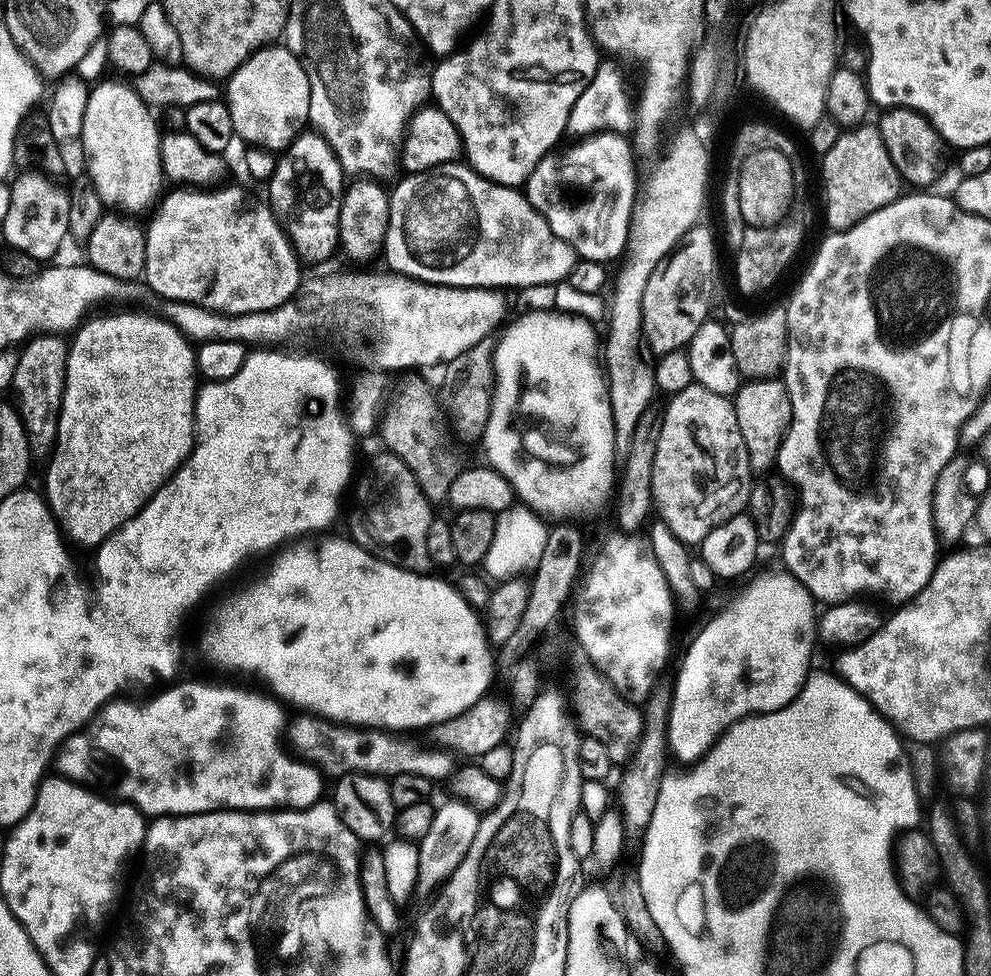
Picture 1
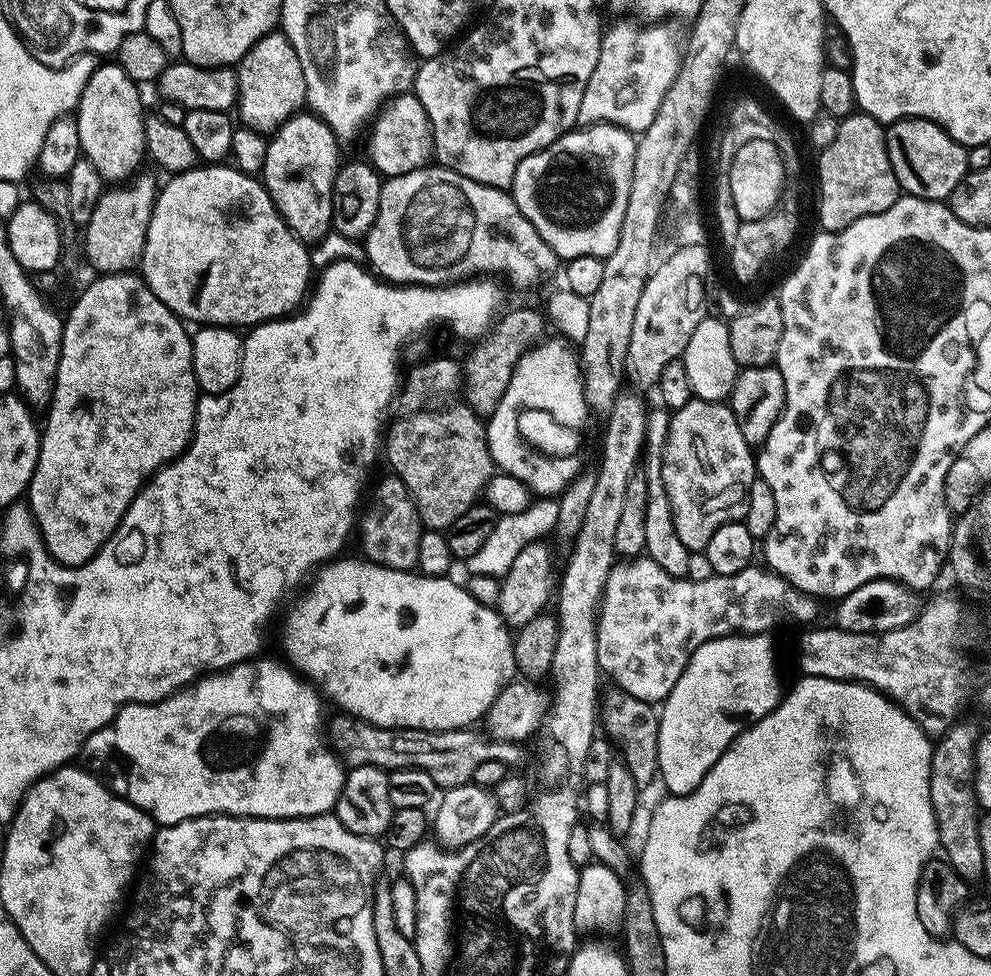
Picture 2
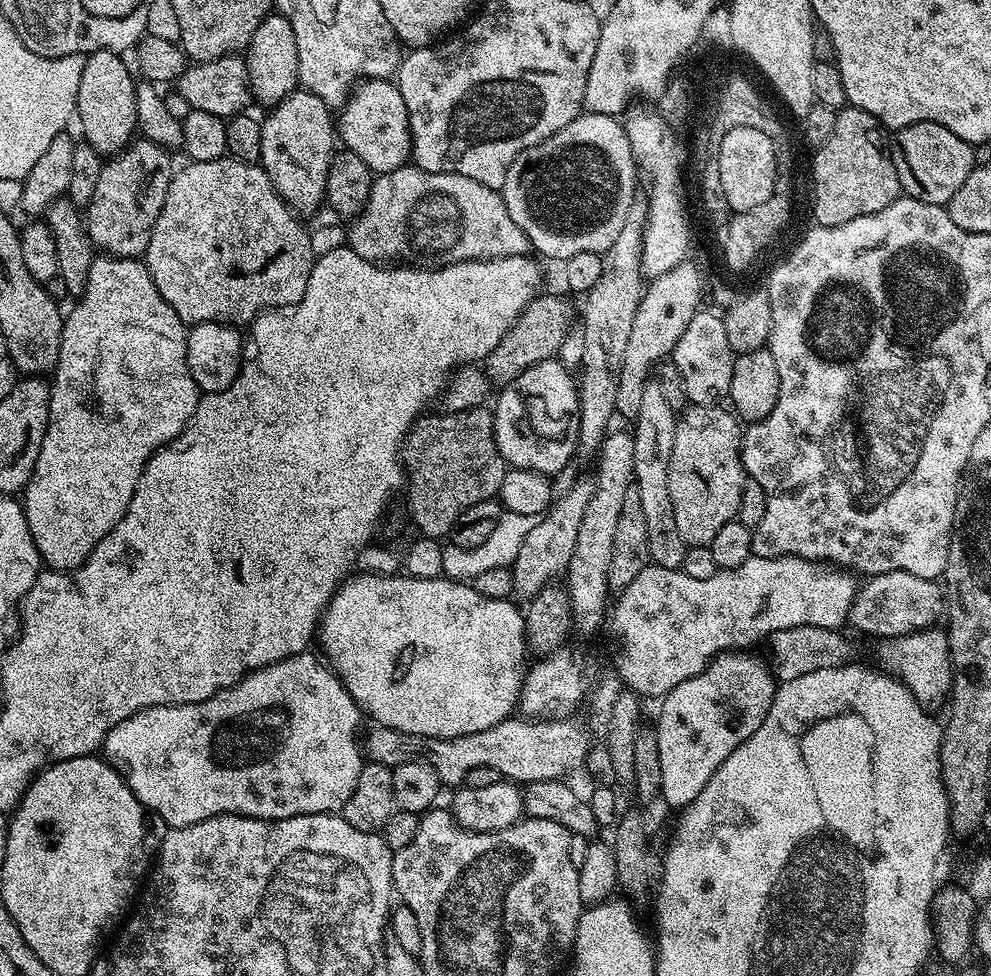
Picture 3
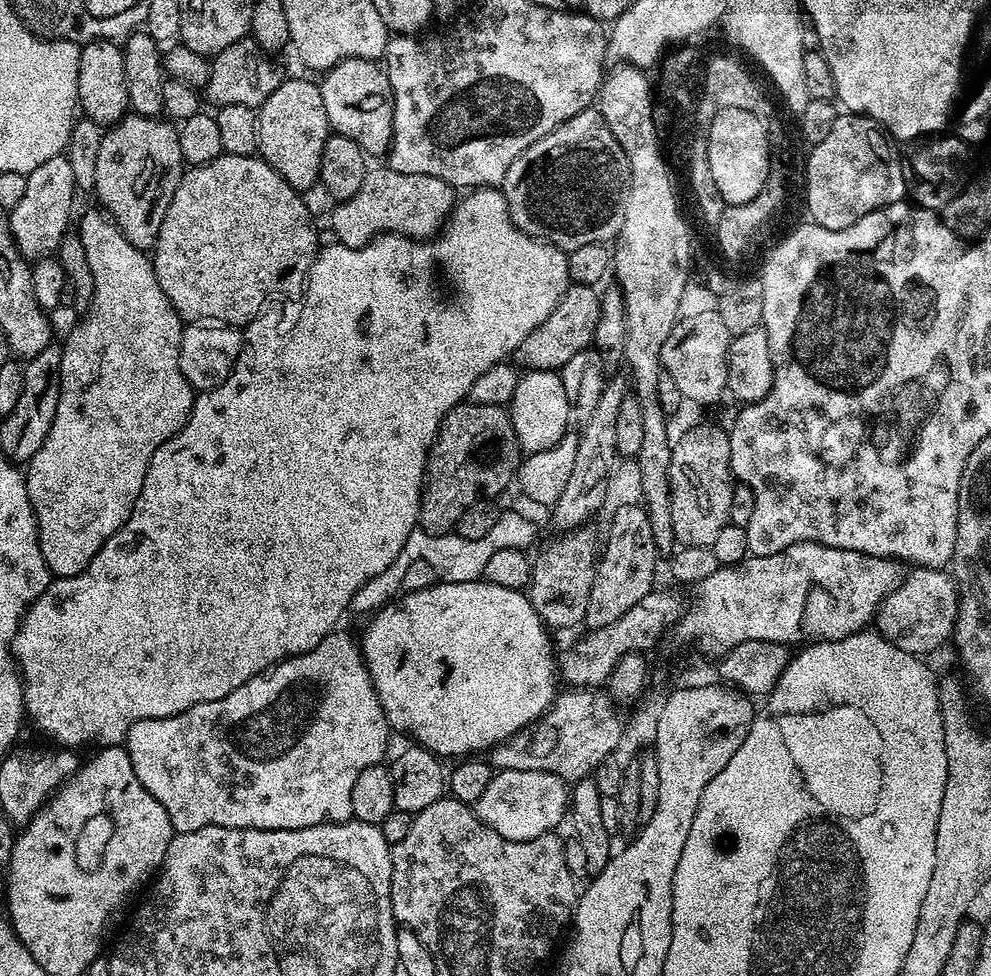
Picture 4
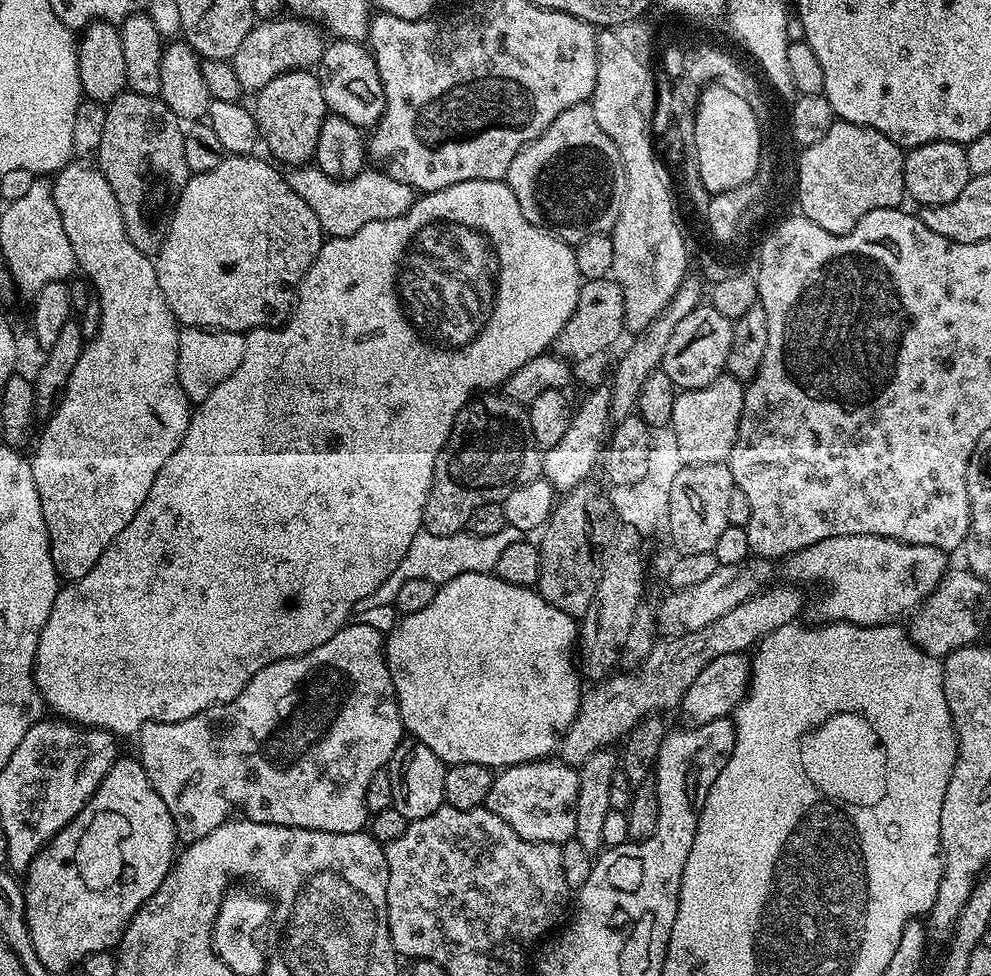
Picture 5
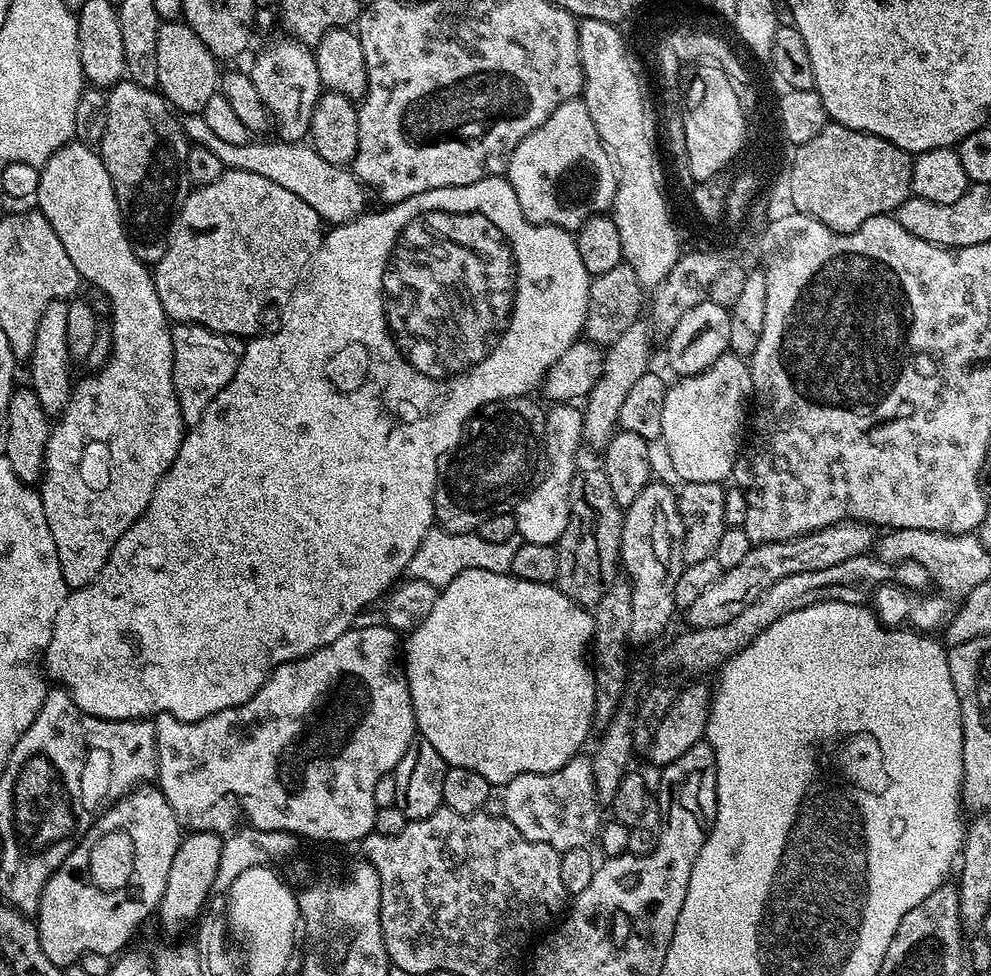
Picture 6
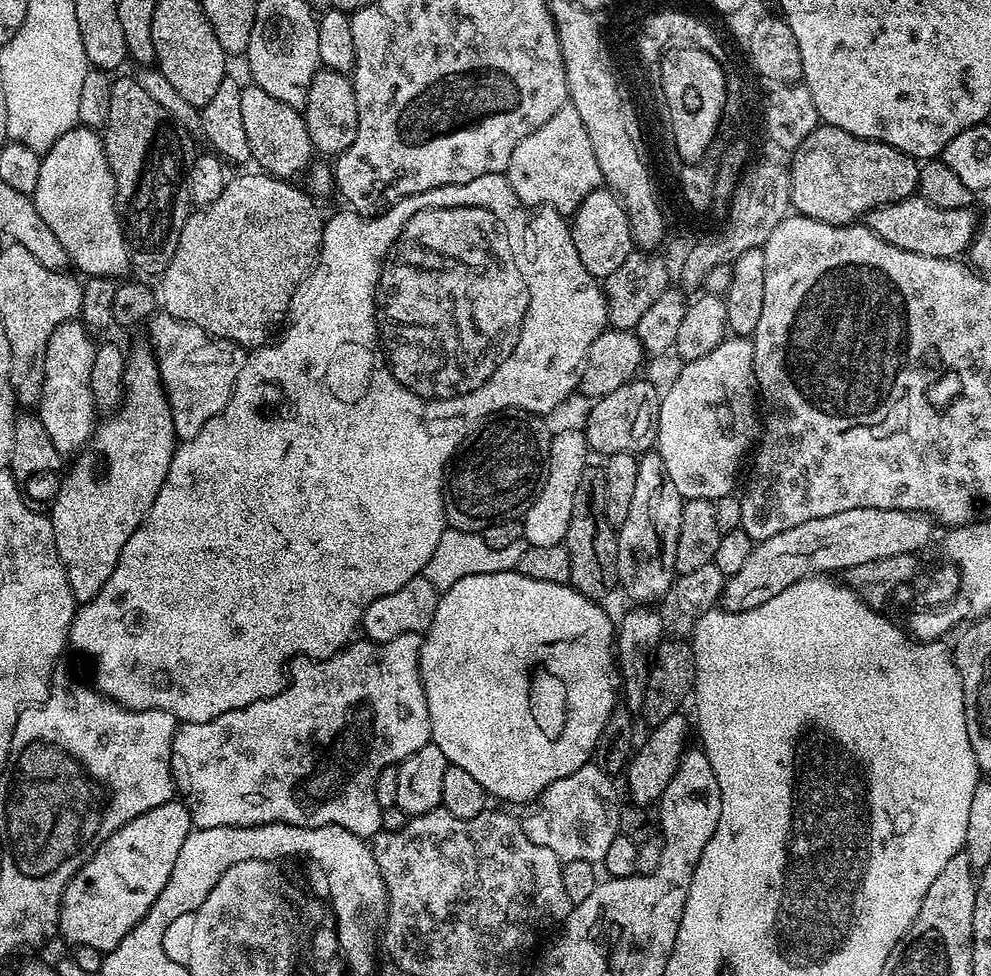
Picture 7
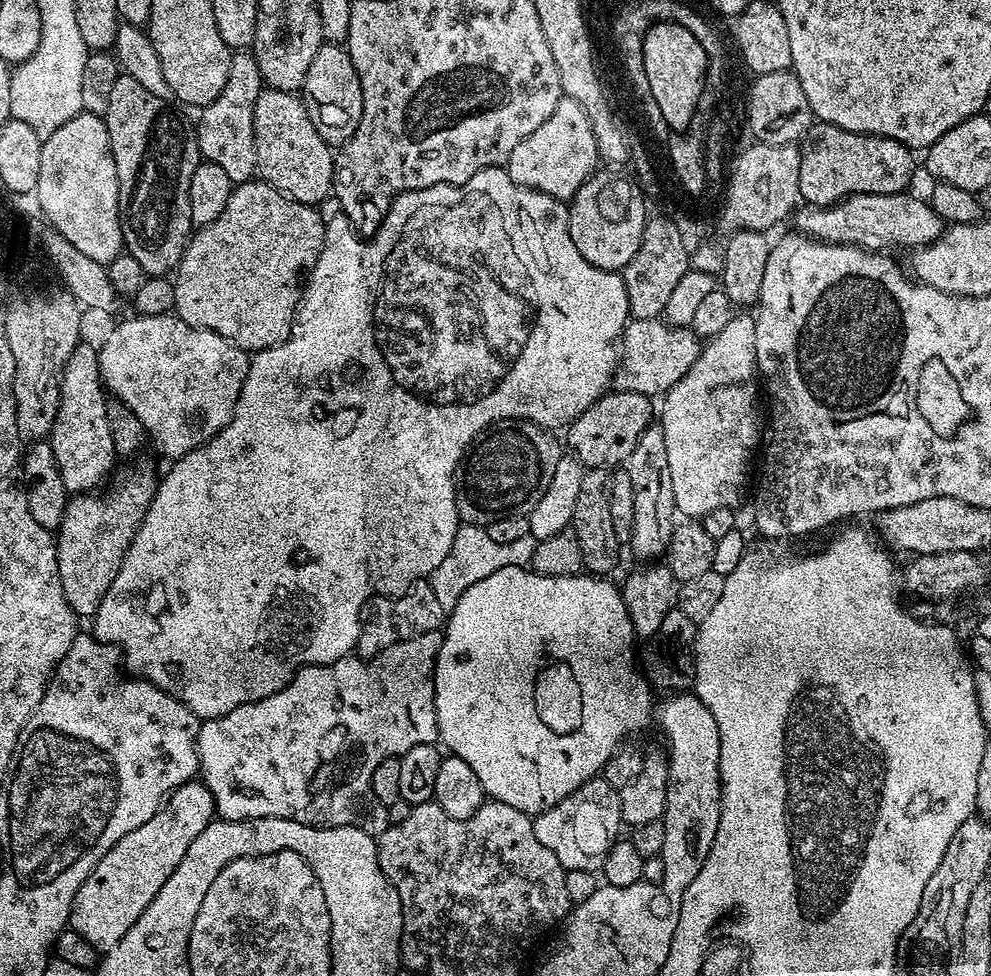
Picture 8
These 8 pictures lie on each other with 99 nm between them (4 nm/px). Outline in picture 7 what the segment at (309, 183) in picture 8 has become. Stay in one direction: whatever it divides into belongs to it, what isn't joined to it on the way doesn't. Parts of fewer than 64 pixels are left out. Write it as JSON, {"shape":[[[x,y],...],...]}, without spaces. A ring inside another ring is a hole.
{"shape":[[[251,82],[241,87],[240,98],[242,122],[246,129],[246,139],[250,141],[252,160],[260,163],[267,175],[277,178],[292,178],[295,172],[302,172],[313,159],[311,156],[314,156],[314,149],[301,109],[292,108],[286,102],[278,102],[278,98],[266,94],[266,90]]]}

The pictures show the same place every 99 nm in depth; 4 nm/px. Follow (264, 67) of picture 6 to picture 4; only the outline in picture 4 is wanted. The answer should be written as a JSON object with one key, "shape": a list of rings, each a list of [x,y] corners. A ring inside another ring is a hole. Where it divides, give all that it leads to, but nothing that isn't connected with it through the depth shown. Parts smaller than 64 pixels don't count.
{"shape":[[[281,79],[278,90],[260,105],[256,118],[259,155],[291,188],[317,187],[322,166],[322,146],[326,146],[330,129],[326,106],[322,106],[319,83],[308,80]]]}

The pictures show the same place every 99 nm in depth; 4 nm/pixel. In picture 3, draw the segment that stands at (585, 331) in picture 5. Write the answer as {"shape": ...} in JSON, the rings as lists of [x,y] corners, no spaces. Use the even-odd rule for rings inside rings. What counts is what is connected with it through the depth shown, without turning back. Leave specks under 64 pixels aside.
{"shape":[[[537,294],[532,299],[514,322],[514,326],[502,338],[502,342],[498,342],[498,346],[494,346],[494,350],[488,355],[488,376],[497,386],[514,382],[518,374],[530,370],[530,366],[538,362],[553,359],[559,353],[563,340],[573,331],[572,304],[567,300],[569,297],[544,295]]]}

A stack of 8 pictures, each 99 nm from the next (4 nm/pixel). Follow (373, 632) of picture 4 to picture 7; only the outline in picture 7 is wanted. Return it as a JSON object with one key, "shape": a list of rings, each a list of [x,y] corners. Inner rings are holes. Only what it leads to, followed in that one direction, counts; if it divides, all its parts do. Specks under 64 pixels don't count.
{"shape":[[[515,570],[467,576],[454,582],[454,586],[450,586],[450,590],[440,596],[434,622],[430,622],[428,631],[423,633],[420,642],[420,681],[430,714],[431,743],[436,744],[442,754],[446,754],[449,764],[462,766],[462,770],[482,782],[489,797],[530,802],[550,782],[558,782],[558,778],[566,778],[566,774],[574,774],[574,770],[589,763],[605,715],[603,692],[614,688],[614,620],[600,607],[597,601],[588,599],[568,584],[534,582],[534,578],[526,578]]]}

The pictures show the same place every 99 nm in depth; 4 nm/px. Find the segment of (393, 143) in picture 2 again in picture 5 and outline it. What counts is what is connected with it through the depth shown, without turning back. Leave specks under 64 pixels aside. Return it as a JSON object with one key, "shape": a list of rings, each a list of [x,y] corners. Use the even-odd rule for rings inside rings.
{"shape":[[[337,40],[325,43],[318,65],[318,79],[329,113],[346,118],[362,130],[375,128],[384,113],[385,98],[376,59],[359,40]]]}

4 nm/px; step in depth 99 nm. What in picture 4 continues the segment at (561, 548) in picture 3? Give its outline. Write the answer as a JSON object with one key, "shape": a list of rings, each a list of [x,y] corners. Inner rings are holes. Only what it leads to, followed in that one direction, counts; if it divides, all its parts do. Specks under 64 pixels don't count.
{"shape":[[[616,376],[608,385],[599,389],[594,412],[579,429],[576,436],[578,454],[574,454],[574,471],[570,473],[570,479],[562,490],[562,498],[558,498],[558,502],[550,508],[552,524],[557,528],[557,533],[563,534],[587,525],[588,519],[608,500],[608,483],[612,480],[612,471],[616,468],[616,460],[618,461],[618,410],[621,409],[624,399],[630,395],[629,381],[625,377],[624,380]]]}

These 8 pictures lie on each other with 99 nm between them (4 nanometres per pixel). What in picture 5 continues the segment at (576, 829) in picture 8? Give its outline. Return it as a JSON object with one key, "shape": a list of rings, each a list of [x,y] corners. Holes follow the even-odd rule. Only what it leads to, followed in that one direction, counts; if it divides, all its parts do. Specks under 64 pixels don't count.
{"shape":[[[559,758],[531,760],[529,764],[515,764],[513,768],[503,769],[493,779],[486,807],[498,814],[498,818],[509,824],[523,840],[561,845],[564,841],[573,839],[575,834],[578,786],[579,771],[573,765],[566,764]]]}

